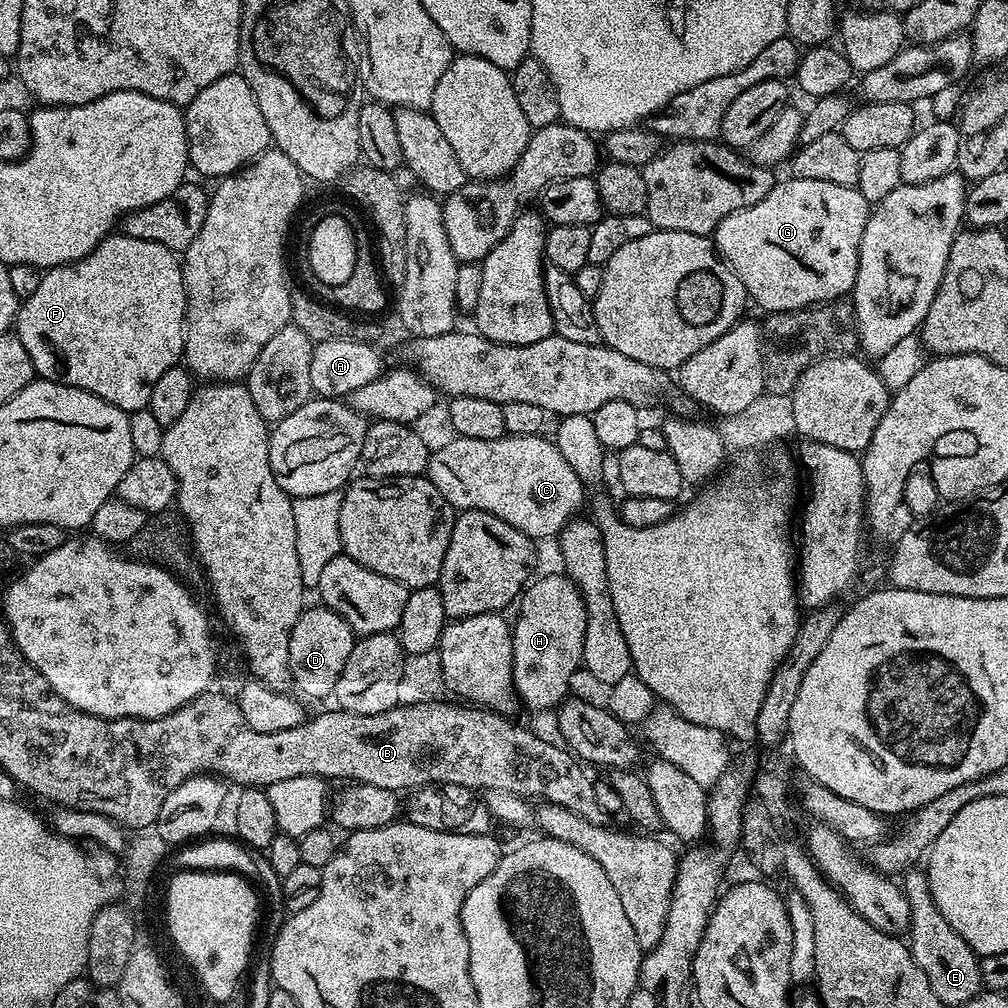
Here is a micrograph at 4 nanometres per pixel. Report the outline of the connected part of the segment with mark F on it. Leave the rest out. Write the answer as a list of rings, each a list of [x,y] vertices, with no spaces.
[[[110,234],[86,258],[75,260],[73,264],[47,269],[41,275],[38,290],[34,290],[34,294],[30,294],[30,298],[26,298],[21,303],[20,310],[16,314],[14,334],[22,342],[22,346],[26,346],[26,354],[30,354],[30,362],[39,379],[53,380],[59,384],[81,388],[131,414],[147,409],[150,390],[154,390],[154,382],[158,382],[158,378],[162,378],[166,370],[175,368],[181,363],[184,355],[184,319],[187,309],[184,270],[181,257],[177,253],[171,252],[166,246],[158,246],[158,242],[146,242],[142,238],[130,238],[123,234]]]

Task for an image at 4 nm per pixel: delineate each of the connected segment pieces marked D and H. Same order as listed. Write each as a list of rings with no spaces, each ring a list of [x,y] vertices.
[[[323,606],[315,607],[305,607],[300,613],[298,622],[294,622],[294,630],[290,634],[288,665],[292,675],[292,684],[294,688],[297,688],[295,691],[301,697],[309,696],[312,700],[320,700],[323,696],[331,697],[335,693],[336,683],[342,674],[342,666],[346,666],[346,658],[350,658],[357,637],[352,627],[338,614],[334,614],[334,610]]]
[[[567,574],[544,576],[541,580],[533,579],[525,587],[518,600],[520,613],[512,629],[512,684],[516,687],[517,697],[528,708],[552,708],[564,703],[569,695],[568,683],[572,680],[576,668],[581,667],[584,658],[584,639],[586,638],[586,618],[588,611],[584,605],[578,586]]]

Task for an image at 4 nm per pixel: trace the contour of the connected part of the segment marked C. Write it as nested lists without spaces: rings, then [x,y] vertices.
[[[543,435],[510,436],[486,440],[464,436],[454,436],[444,446],[429,455],[427,477],[444,498],[457,511],[480,509],[491,512],[495,517],[502,518],[515,529],[526,534],[531,540],[538,538],[559,537],[560,531],[577,519],[580,507],[585,507],[584,491],[586,485],[578,474],[571,469],[569,462],[563,458],[555,443]]]

